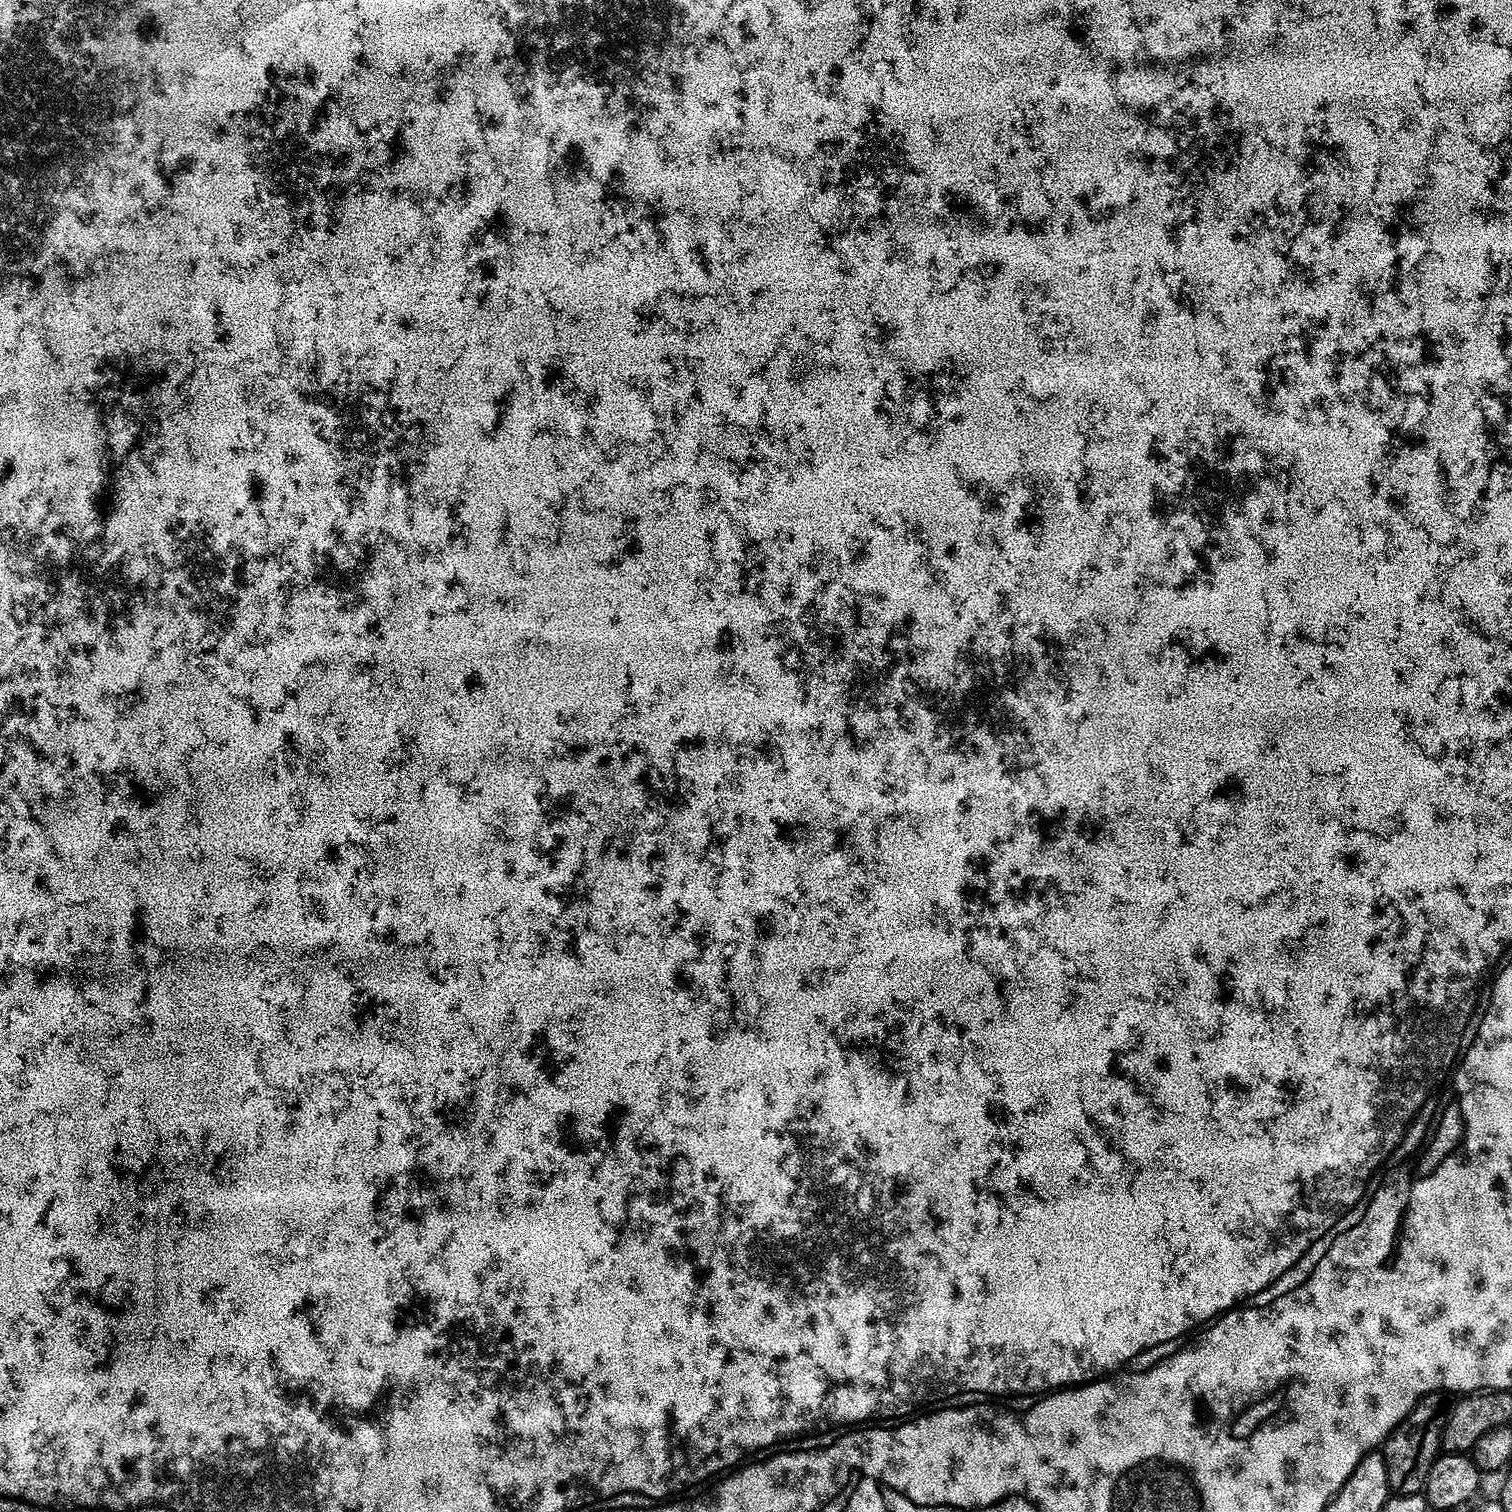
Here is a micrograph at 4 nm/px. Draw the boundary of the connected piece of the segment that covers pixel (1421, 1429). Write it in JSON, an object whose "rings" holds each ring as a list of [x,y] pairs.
{"rings":[[[1431,1392],[1392,1431],[1383,1445],[1382,1455],[1388,1463],[1390,1486],[1395,1495],[1419,1496],[1427,1489],[1430,1470],[1442,1455],[1444,1431],[1457,1403],[1457,1397],[1451,1392]]]}

